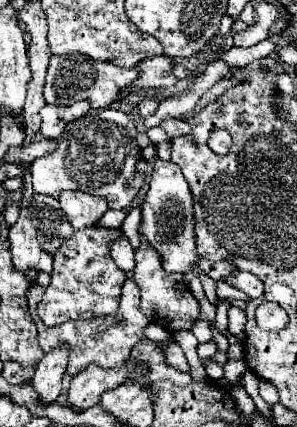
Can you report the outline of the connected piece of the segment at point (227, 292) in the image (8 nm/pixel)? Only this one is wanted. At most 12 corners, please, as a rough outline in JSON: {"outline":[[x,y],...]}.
{"outline":[[218,282],[216,296],[248,302],[244,292],[226,282]]}

